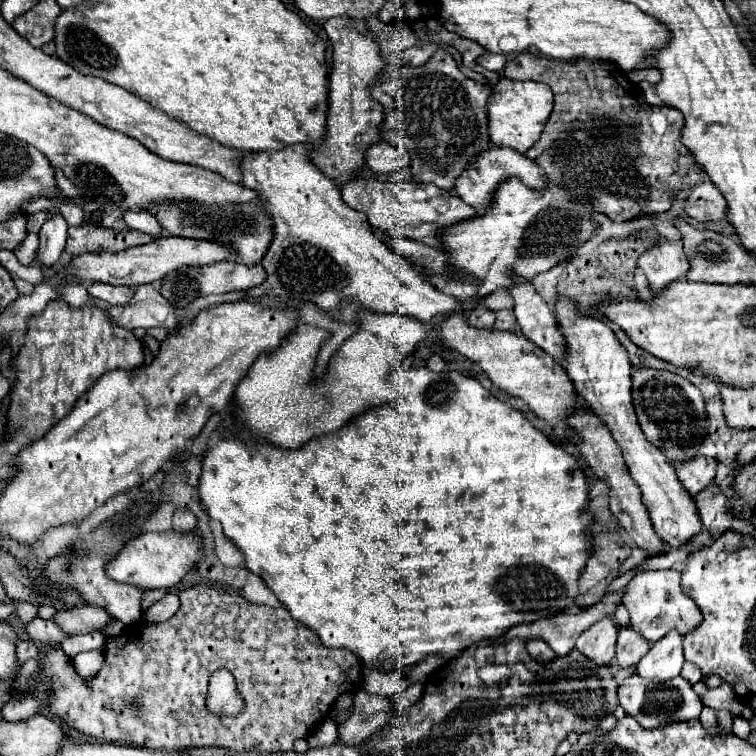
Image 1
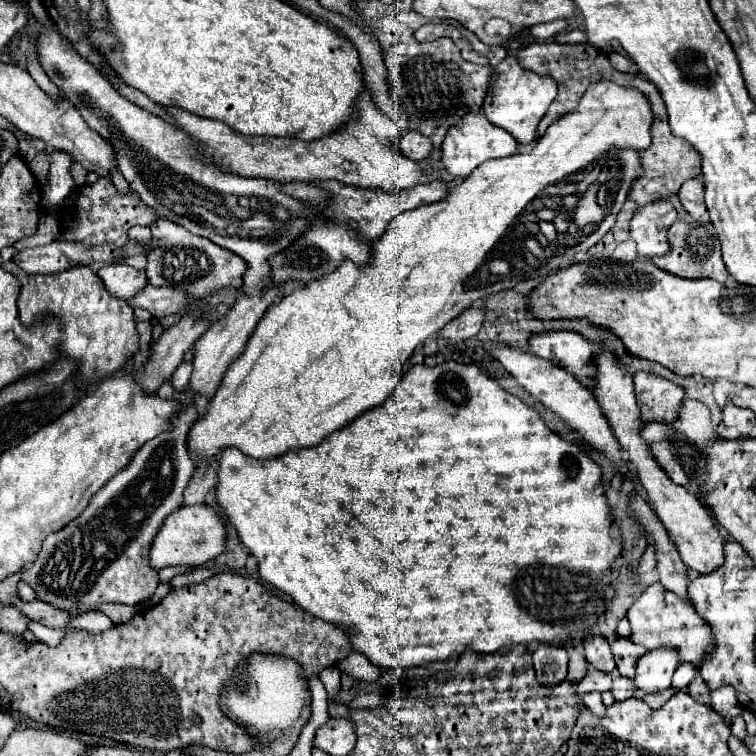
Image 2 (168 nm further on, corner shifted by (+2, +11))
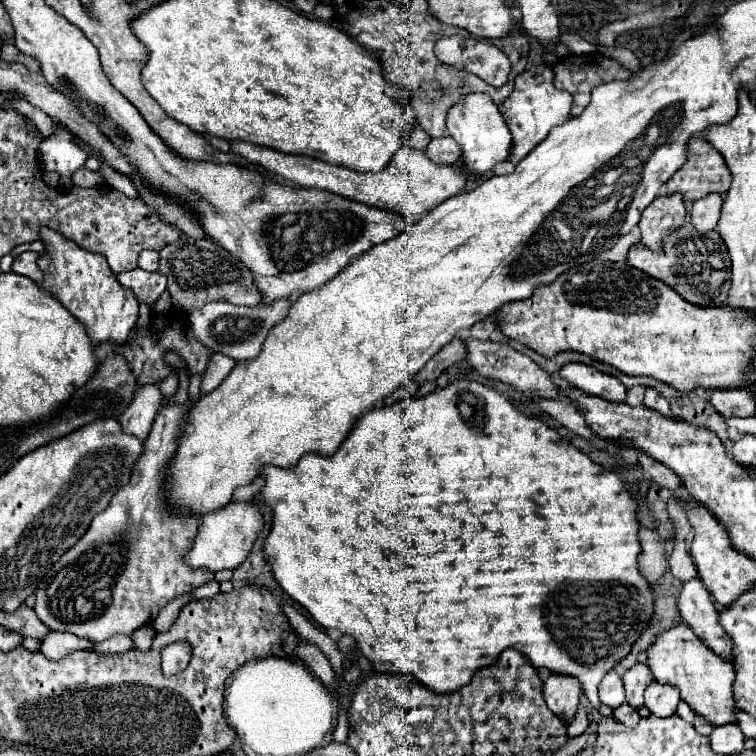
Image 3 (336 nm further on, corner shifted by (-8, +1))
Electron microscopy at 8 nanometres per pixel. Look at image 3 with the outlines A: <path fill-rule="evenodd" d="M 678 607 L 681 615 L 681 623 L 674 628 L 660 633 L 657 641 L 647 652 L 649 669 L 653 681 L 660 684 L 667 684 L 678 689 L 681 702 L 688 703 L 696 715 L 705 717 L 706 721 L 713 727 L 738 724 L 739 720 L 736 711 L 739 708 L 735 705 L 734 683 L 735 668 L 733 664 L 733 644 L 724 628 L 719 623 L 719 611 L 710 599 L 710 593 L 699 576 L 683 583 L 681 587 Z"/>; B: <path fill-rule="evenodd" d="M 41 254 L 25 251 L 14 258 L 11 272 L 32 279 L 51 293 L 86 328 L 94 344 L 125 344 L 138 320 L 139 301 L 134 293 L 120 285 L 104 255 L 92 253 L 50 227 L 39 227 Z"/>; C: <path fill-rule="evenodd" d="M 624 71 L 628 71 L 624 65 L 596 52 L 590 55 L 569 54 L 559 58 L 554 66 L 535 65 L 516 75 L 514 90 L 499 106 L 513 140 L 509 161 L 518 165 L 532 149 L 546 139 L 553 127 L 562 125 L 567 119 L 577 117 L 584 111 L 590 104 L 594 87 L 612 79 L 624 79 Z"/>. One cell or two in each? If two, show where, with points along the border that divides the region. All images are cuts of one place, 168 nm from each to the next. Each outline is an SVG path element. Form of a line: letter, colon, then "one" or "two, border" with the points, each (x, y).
A: two, border (681, 622), (712, 651), (732, 663)
B: two, border (40, 254), (36, 262), (42, 271), (40, 284)
C: two, border (553, 66), (553, 84), (557, 88), (566, 90), (571, 95), (571, 116)

